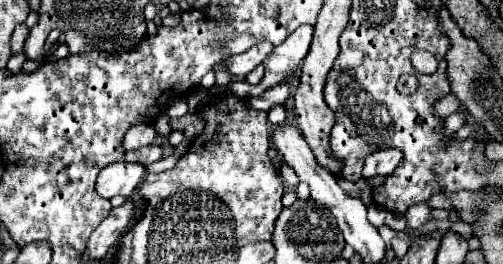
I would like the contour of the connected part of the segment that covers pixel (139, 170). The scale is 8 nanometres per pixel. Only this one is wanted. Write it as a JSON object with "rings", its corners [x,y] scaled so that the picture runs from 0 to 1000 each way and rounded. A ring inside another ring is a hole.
{"rings":[[[237,606],[237,614],[209,629],[209,644],[197,652],[189,720],[201,750],[225,750],[233,735],[252,750],[276,705],[284,667],[288,667],[288,629]]]}

